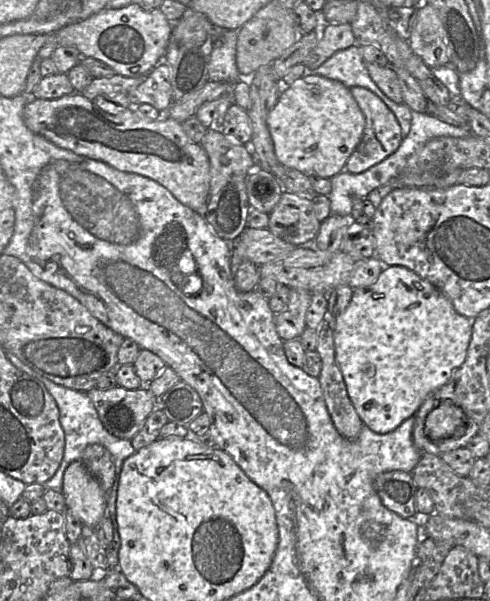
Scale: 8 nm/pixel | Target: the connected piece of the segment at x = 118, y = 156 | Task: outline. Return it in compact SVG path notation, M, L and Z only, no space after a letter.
M79 92L58 99L34 99L24 107L23 120L34 133L42 135L55 145L94 160L104 162L123 172L136 173L157 181L166 187L182 204L205 216L209 200L210 163L204 148L185 133L182 122L160 115L156 120L140 114L131 107L117 115L103 111L95 101Z

